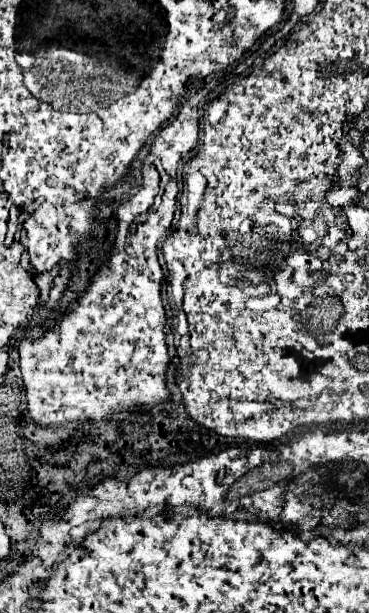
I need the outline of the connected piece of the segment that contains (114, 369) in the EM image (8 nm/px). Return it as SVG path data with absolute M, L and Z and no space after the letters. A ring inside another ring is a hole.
M211 80L199 92L193 95L186 104L179 107L176 120L168 124L154 140L150 156L144 160L144 186L134 198L124 202L118 208L118 234L110 260L94 274L92 284L82 294L82 298L66 310L66 316L60 324L52 328L50 334L38 340L22 340L20 344L20 370L26 388L28 414L36 426L54 426L62 422L100 422L108 420L112 414L132 410L140 404L170 404L172 394L166 388L166 370L170 364L166 334L164 334L164 306L160 298L162 288L162 268L158 264L158 240L168 236L170 222L174 218L176 204L176 168L178 164L196 148L199 135L200 111L198 103L220 82ZM154 160L160 160L162 168L170 176L170 182L160 190L160 172L154 166Z

